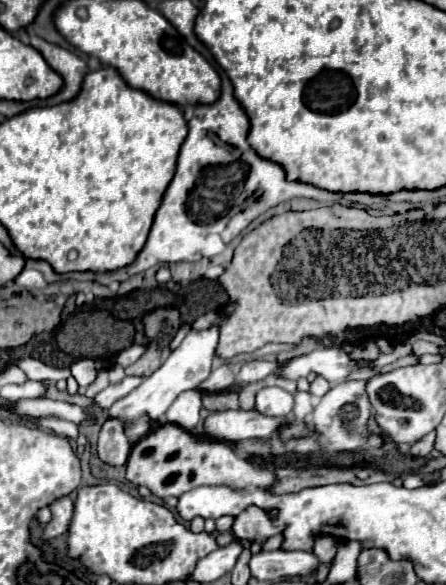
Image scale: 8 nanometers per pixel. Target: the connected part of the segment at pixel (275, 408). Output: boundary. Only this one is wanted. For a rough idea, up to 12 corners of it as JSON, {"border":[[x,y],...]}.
{"border":[[261,388],[257,412],[287,416],[293,394],[283,388]]}

